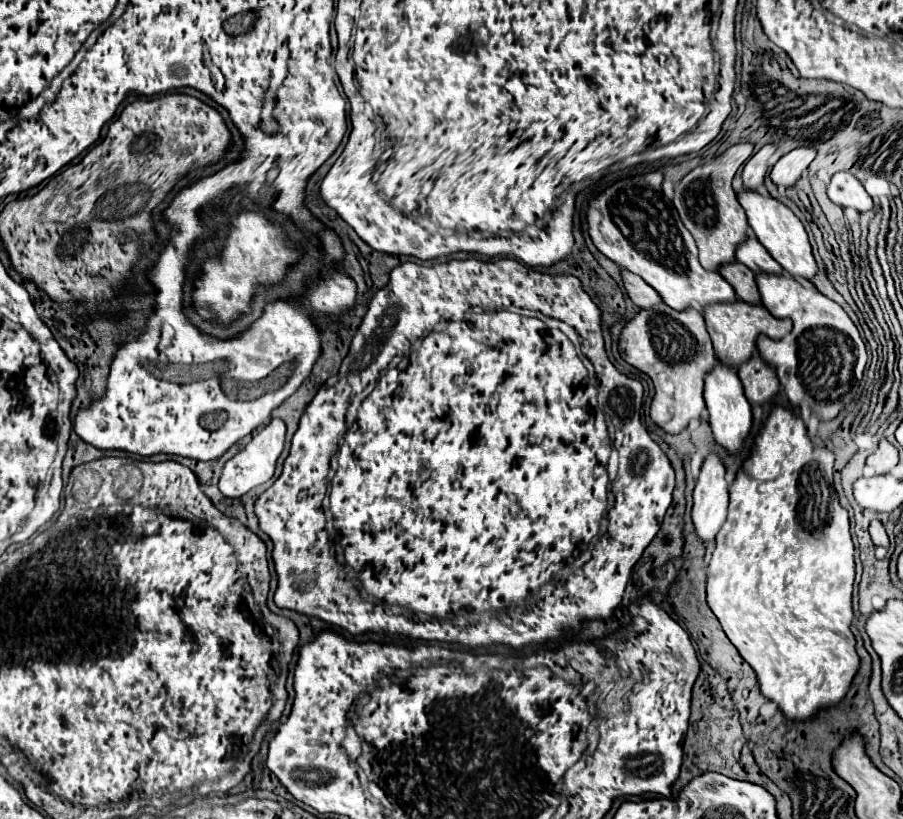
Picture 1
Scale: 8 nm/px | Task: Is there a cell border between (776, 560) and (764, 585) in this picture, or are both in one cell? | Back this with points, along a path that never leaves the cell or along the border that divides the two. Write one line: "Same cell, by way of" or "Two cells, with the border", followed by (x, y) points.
Same cell, by way of (780, 569), (765, 582)

